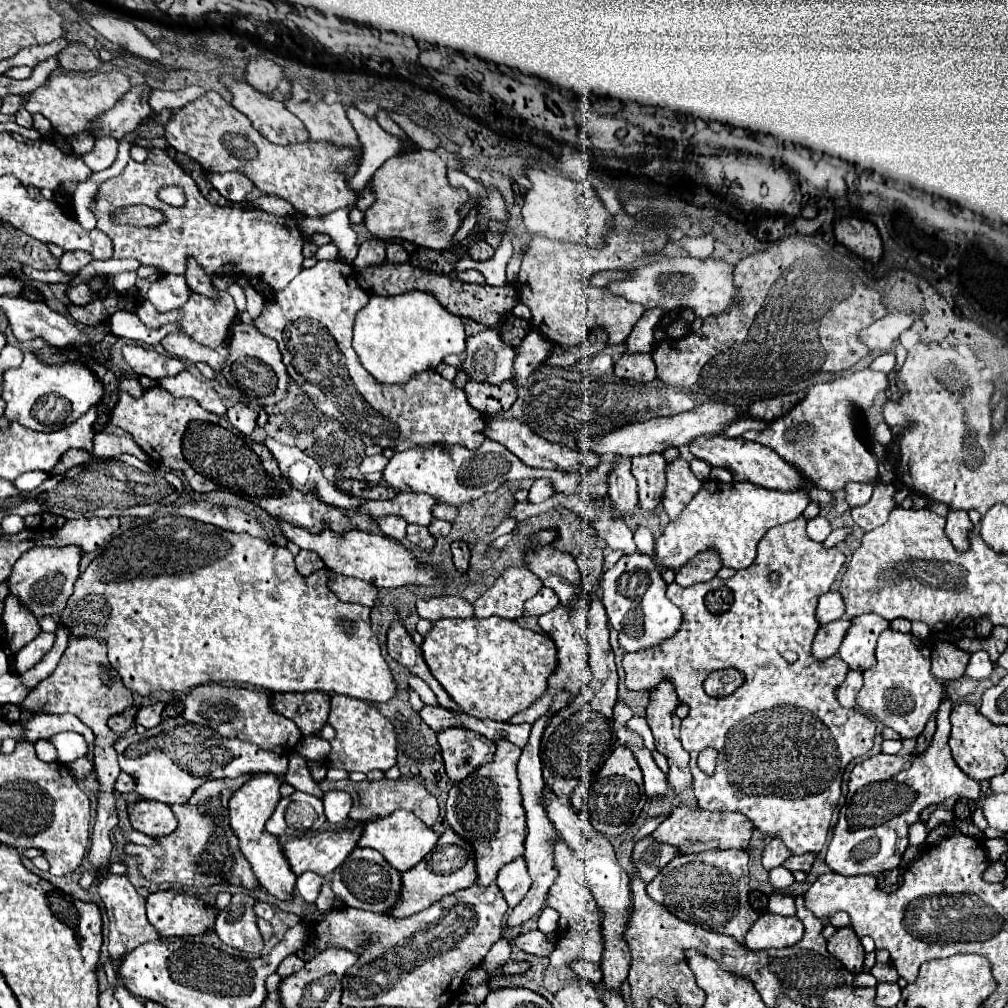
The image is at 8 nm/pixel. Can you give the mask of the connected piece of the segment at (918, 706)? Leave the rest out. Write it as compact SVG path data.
M886 629L878 637L876 647L876 665L862 671L864 685L856 695L856 707L872 721L892 727L902 739L916 739L928 717L938 711L946 685L940 683L930 671L930 647L926 641L918 639L912 633L898 633Z

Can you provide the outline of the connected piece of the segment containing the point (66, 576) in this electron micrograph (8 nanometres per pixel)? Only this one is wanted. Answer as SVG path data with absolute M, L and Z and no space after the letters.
M38 547L38 549L30 549L28 553L24 553L14 569L12 575L8 579L8 589L10 595L18 597L20 603L30 609L34 613L36 619L42 617L52 617L58 615L60 609L64 609L68 597L72 595L72 585L80 575L80 557L82 551L76 547L66 547L66 549L56 549L56 547Z

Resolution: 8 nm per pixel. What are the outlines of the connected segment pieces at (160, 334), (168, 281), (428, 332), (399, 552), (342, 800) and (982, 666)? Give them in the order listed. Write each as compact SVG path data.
M118 311L114 313L114 321L110 319L110 333L116 337L126 337L126 339L136 339L146 345L156 345L160 343L168 333L180 331L176 325L164 325L162 329L148 329L136 313L128 311Z
M168 275L168 277L158 277L158 281L150 285L146 297L160 313L168 313L174 309L182 309L188 303L190 293L192 291L184 277Z
M414 291L414 293L404 293L404 295L394 295L394 297L372 295L368 305L356 315L352 345L354 345L354 351L358 353L364 369L378 383L398 385L398 383L408 383L414 375L418 375L422 371L436 369L444 357L448 357L452 353L462 353L466 349L466 331L464 331L462 319L448 313L430 293Z
M280 521L280 531L282 535L296 543L300 549L314 551L320 555L320 559L326 563L326 567L334 573L342 573L348 577L356 577L362 581L368 581L374 587L402 587L408 583L416 585L432 585L434 571L430 569L420 569L412 551L404 547L402 543L386 537L386 535L374 535L358 529L350 529L346 533L336 533L332 529L322 529L320 533L308 533L302 527L290 525L286 521Z
M332 791L324 795L324 811L330 823L342 823L348 819L348 811L352 807L352 797L344 791Z
M976 651L970 655L970 661L968 661L968 667L966 667L966 677L972 677L976 681L982 681L982 679L988 679L990 673L992 673L994 665L988 657L986 651Z

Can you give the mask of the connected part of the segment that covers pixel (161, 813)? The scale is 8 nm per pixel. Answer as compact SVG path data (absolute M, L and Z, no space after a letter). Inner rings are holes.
M158 801L132 803L128 807L128 817L132 821L132 829L150 837L166 837L176 829L176 817L172 809Z

